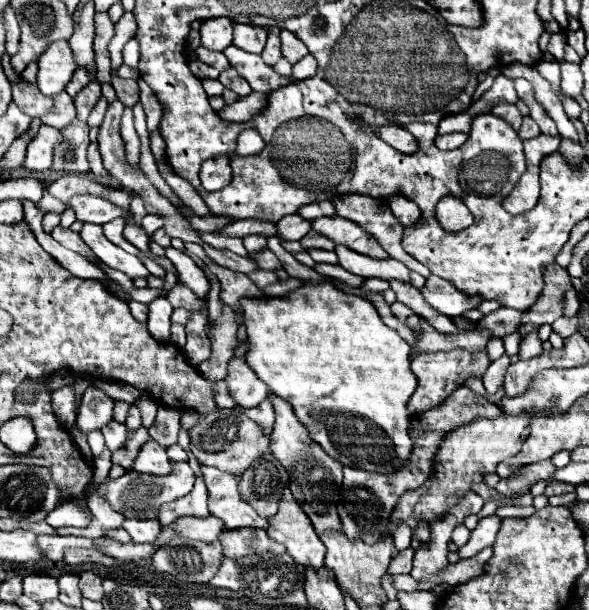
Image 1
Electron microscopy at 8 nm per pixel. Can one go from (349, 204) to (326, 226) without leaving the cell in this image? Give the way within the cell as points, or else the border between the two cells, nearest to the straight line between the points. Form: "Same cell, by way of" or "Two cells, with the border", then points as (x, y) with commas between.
Two cells, with the border (336, 214), (354, 221), (363, 230), (366, 230), (366, 233), (375, 237), (378, 243), (386, 250), (388, 257)

